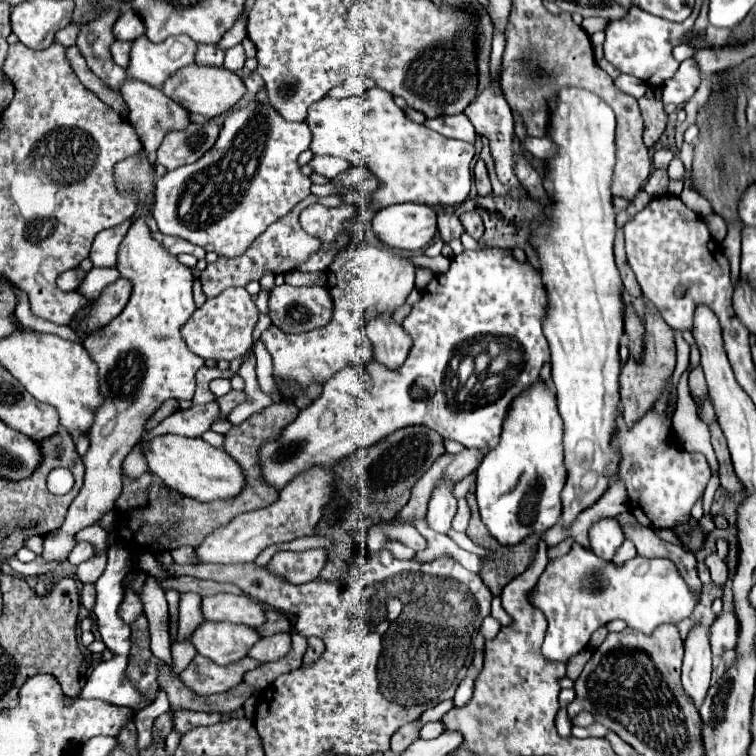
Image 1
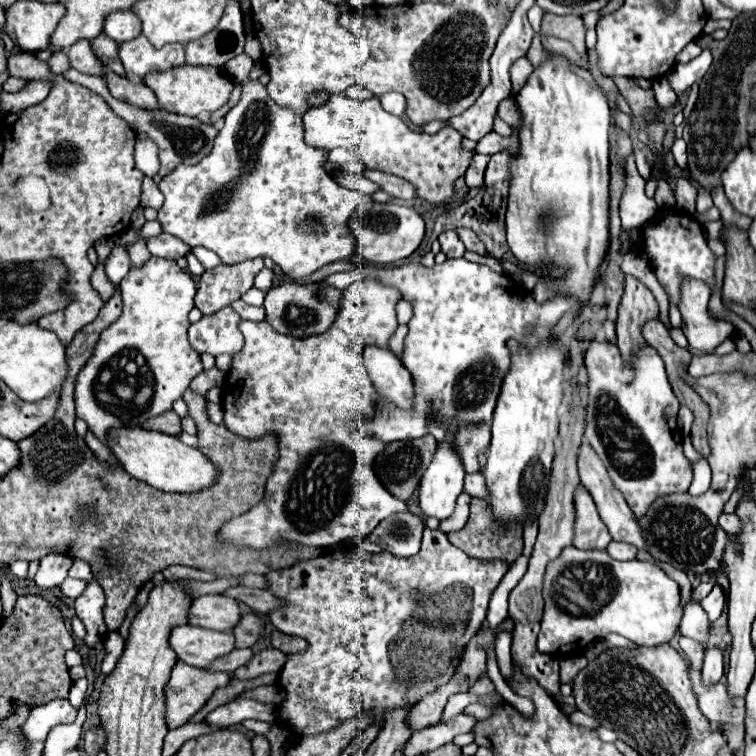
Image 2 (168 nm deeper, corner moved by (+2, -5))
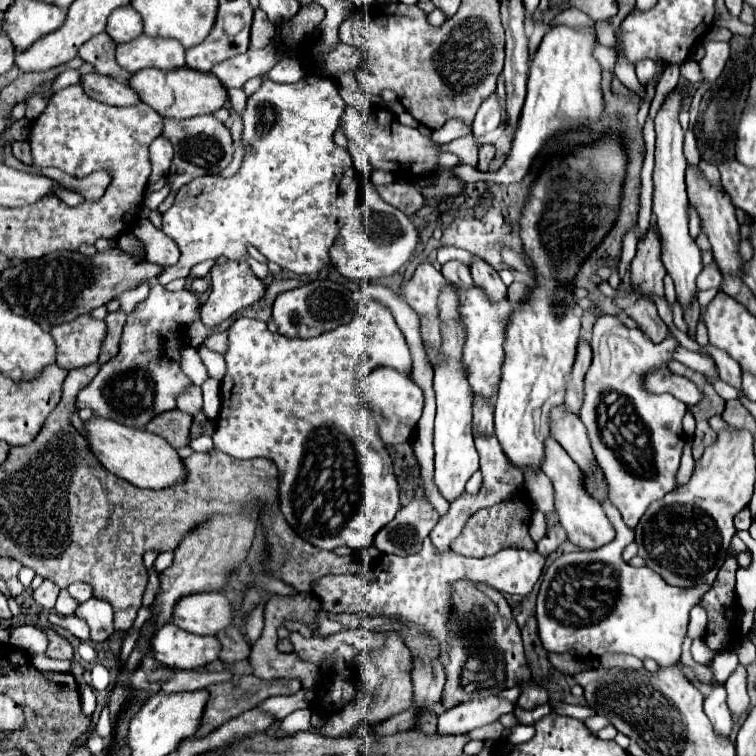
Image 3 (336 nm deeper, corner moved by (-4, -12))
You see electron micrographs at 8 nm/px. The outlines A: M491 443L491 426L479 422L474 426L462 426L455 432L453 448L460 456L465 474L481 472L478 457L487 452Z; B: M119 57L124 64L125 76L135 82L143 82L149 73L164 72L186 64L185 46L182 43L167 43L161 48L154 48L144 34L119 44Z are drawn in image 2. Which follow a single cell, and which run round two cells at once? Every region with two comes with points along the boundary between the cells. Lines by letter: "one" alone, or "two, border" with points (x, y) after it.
A: one
B: one

